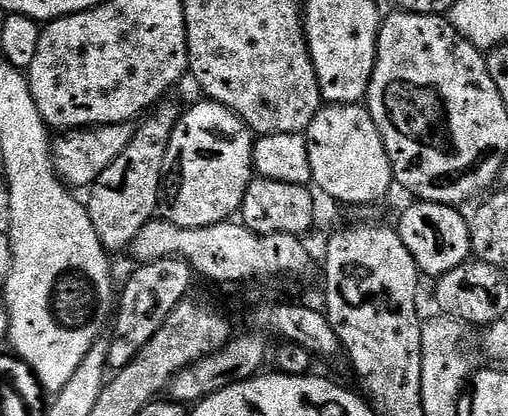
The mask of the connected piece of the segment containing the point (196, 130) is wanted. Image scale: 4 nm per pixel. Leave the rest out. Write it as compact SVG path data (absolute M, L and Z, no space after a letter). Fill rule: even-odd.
M202 100L196 104L192 110L184 109L179 115L179 122L173 128L173 136L169 140L169 152L165 152L165 164L163 165L163 189L161 191L161 218L164 222L172 222L181 228L205 228L212 226L218 222L228 221L232 217L231 214L240 209L243 205L243 197L247 191L247 185L251 183L253 177L253 163L251 160L251 147L253 145L252 131L248 130L243 125L242 120L238 118L233 111L225 108L220 102L213 102L210 100Z

